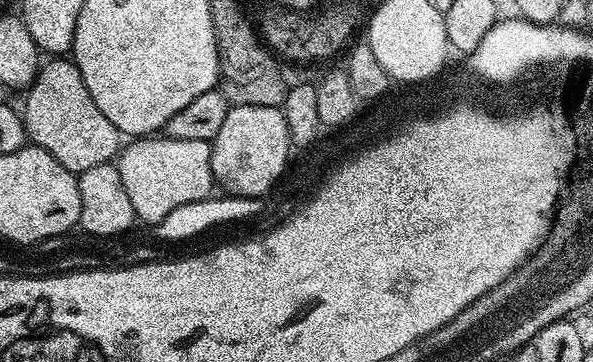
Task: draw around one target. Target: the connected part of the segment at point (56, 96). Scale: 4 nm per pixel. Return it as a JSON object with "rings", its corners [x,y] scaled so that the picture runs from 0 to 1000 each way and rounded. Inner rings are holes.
{"rings":[[[81,160],[52,238],[44,243],[42,262],[46,276],[35,293],[35,315],[47,387],[96,434],[110,467],[132,478],[157,467],[157,456],[189,448],[199,431],[204,365],[164,301],[164,279],[150,268],[150,246],[143,246],[143,224],[118,160]]]}

